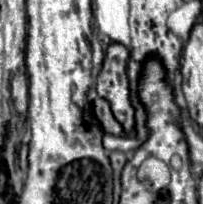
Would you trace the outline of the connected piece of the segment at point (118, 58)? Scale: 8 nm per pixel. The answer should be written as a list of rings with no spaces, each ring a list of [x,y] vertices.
[[[111,44],[105,52],[101,72],[97,76],[97,92],[109,100],[115,120],[131,132],[135,126],[135,108],[129,100],[129,78],[127,68],[129,50],[121,44]]]

